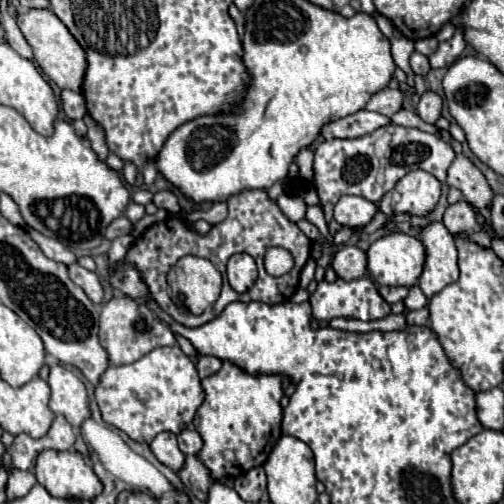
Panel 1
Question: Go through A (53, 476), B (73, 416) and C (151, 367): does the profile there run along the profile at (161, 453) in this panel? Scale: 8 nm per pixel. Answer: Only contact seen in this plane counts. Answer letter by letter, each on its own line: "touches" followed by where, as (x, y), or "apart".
A: apart
B: apart
C: touches (162, 431)

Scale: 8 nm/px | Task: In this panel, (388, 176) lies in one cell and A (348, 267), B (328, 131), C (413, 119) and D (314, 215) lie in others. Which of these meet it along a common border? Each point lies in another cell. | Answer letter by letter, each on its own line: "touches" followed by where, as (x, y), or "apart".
A: apart
B: touches (359, 136)
C: touches (415, 127)
D: touches (323, 213)

